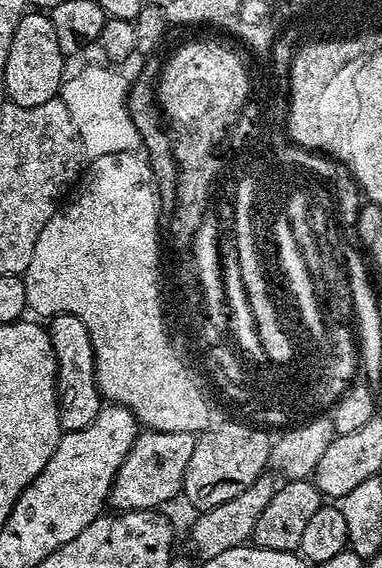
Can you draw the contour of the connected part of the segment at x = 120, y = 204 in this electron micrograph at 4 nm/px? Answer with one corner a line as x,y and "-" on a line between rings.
95,156
84,173
80,188
81,193
73,201
70,199
48,220
35,241
31,266
27,266
23,274
28,311
34,312
34,317
45,316
44,318
71,314
79,318
83,326
87,326
87,334
91,334
91,346
95,350
97,389
106,401
121,404
133,412
133,417
146,429
154,432
199,434
200,426
205,424
205,405
185,372
182,372
180,364
174,359
161,330
153,234
156,196
153,196
149,170
131,156

